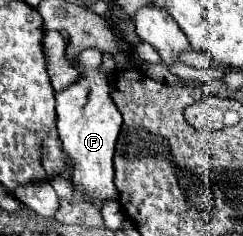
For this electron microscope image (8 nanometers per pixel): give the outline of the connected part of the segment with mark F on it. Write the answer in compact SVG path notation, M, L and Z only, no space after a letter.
M84 49L80 53L80 63L82 63L80 79L68 89L56 93L56 113L58 113L56 129L66 159L66 169L60 173L60 177L72 181L78 193L84 193L96 203L104 203L110 199L118 199L118 189L114 185L112 157L122 125L122 115L110 101L112 77L100 69L102 53L98 49Z

